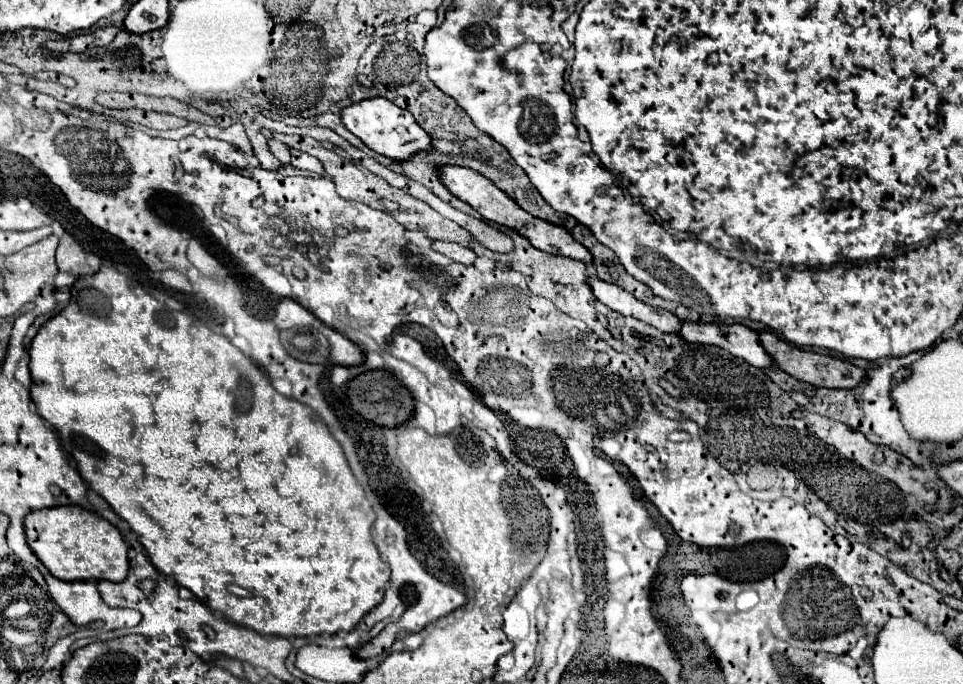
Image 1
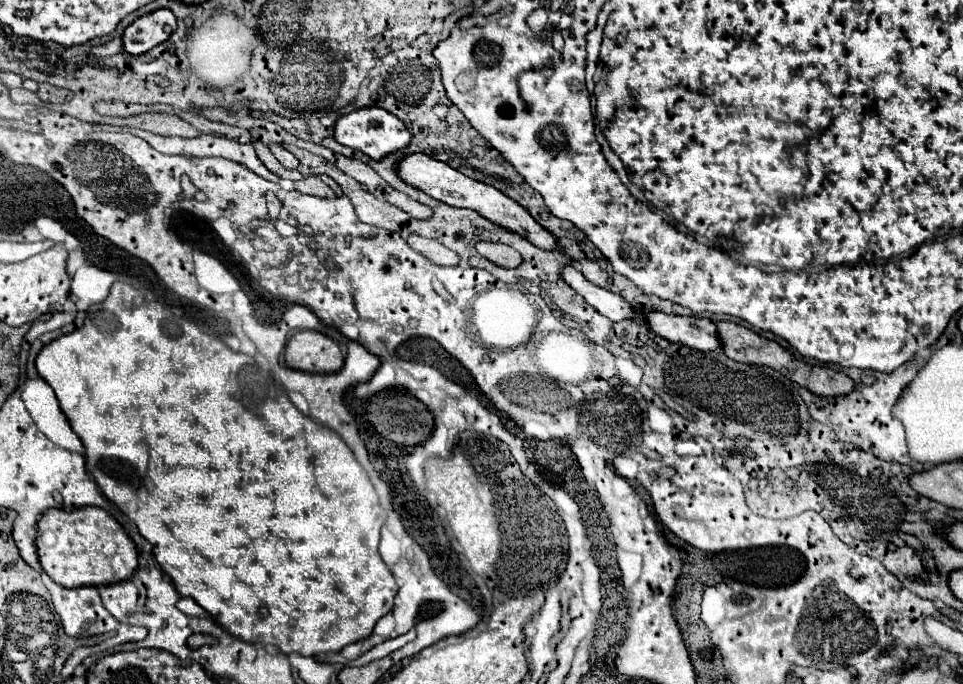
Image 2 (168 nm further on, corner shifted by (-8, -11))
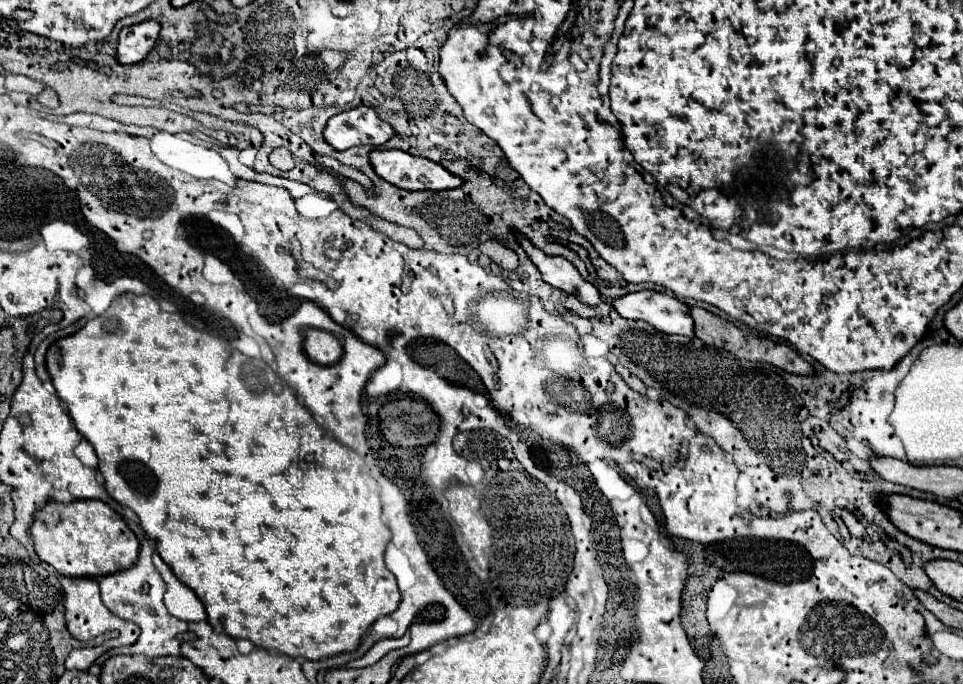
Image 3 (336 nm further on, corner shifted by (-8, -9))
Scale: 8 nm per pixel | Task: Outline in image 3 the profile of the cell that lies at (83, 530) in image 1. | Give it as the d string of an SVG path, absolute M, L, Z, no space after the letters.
M74 500L70 504L48 502L36 512L30 528L36 554L58 574L68 578L104 578L134 566L140 542L126 522L100 500Z

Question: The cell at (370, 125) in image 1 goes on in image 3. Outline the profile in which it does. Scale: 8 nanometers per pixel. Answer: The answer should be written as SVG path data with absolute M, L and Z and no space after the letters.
M358 106L332 116L324 128L324 138L336 150L352 146L382 146L394 136L394 128L380 120L374 108Z

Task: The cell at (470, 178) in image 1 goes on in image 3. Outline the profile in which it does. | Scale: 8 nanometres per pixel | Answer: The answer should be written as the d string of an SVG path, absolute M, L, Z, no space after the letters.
M372 150L370 162L378 176L404 190L452 190L460 188L464 180L448 172L438 162L422 156L412 156L404 150Z

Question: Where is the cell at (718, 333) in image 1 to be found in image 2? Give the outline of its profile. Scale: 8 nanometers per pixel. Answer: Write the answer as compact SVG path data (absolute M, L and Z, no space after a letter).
M644 312L646 328L668 342L678 342L696 350L720 348L718 332L712 320L698 316L676 316L664 312Z

